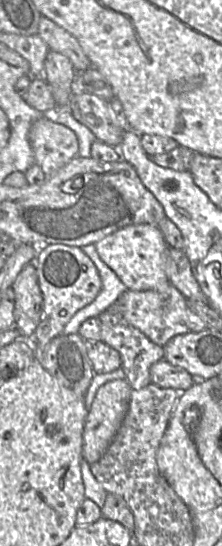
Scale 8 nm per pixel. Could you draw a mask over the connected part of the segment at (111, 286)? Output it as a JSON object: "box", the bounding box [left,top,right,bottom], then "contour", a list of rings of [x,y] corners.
{"box":[62,244,128,335],"contour":[[[89,244],[81,250],[96,266],[100,279],[101,290],[97,297],[87,306],[80,309],[64,327],[62,335],[78,334],[81,324],[89,318],[98,317],[110,308],[119,297],[128,290],[119,277],[99,257],[95,245]]]}

